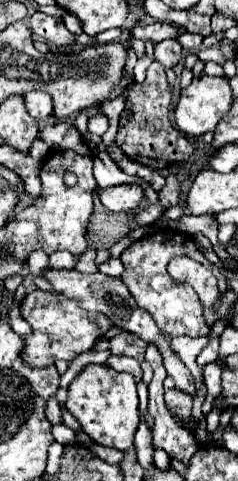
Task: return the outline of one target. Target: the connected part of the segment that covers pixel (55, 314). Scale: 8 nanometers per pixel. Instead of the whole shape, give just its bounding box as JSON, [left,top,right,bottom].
[20,289,114,367]

